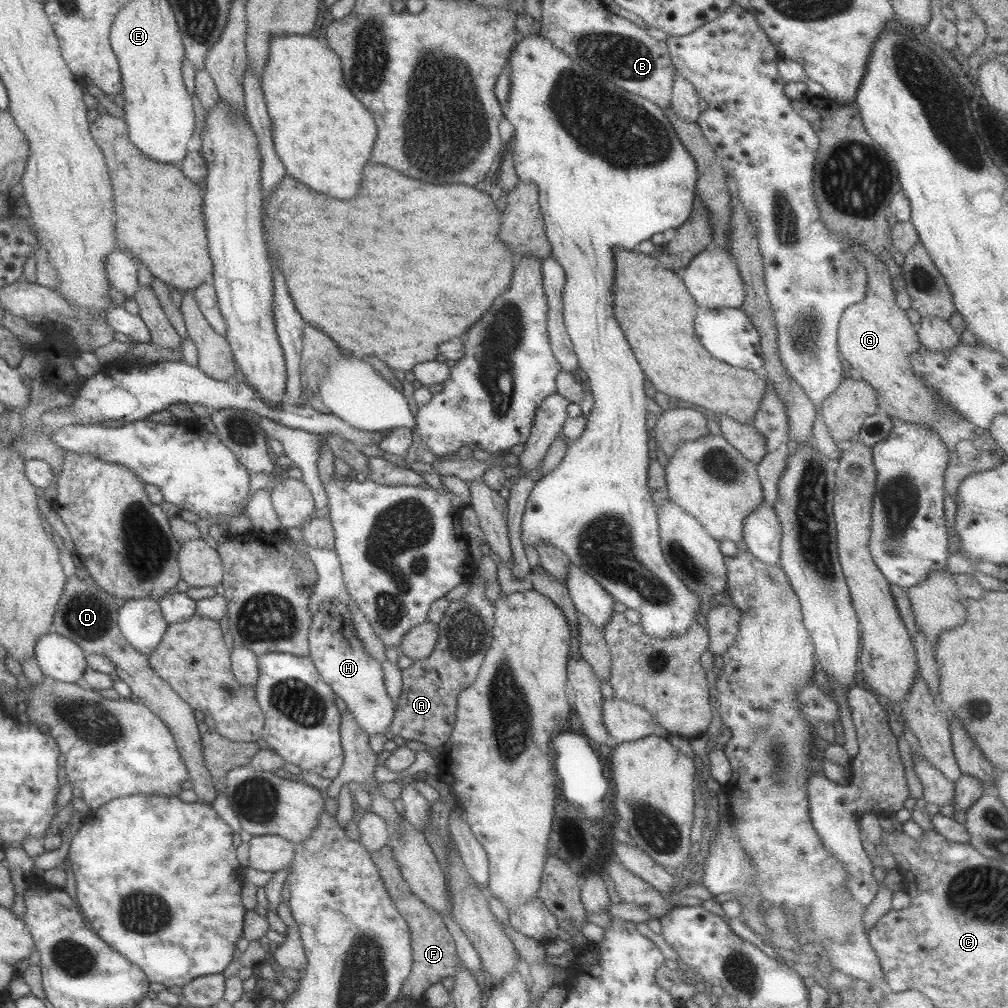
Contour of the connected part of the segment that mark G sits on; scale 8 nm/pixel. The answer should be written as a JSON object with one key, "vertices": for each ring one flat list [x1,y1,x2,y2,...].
{"vertices":[[841,238,856,258,865,266,868,292,864,300,847,306,842,313,837,345,842,358,850,362,858,374,877,392,878,406,889,416,911,423,928,425,940,435,949,450,949,465,945,470,946,490,956,496,959,484,973,472,992,470,1000,466,1006,454,987,430,983,430,963,419,943,402,935,392,918,377,918,370,909,366,909,356,922,348,917,327,906,316,906,311,897,305,892,278,883,260,873,255,856,239]]}

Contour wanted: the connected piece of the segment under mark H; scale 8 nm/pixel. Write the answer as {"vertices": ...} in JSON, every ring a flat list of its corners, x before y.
{"vertices":[[327,598,320,603,319,611,313,616,312,628,309,634,309,657,322,675,324,682,332,688,332,691,346,703,347,709,356,717,357,723,369,734,382,733,388,730,395,717,396,706,388,695,384,680,384,669,380,661,372,659,360,638,356,635,355,625,352,621,348,607,335,598]]}

